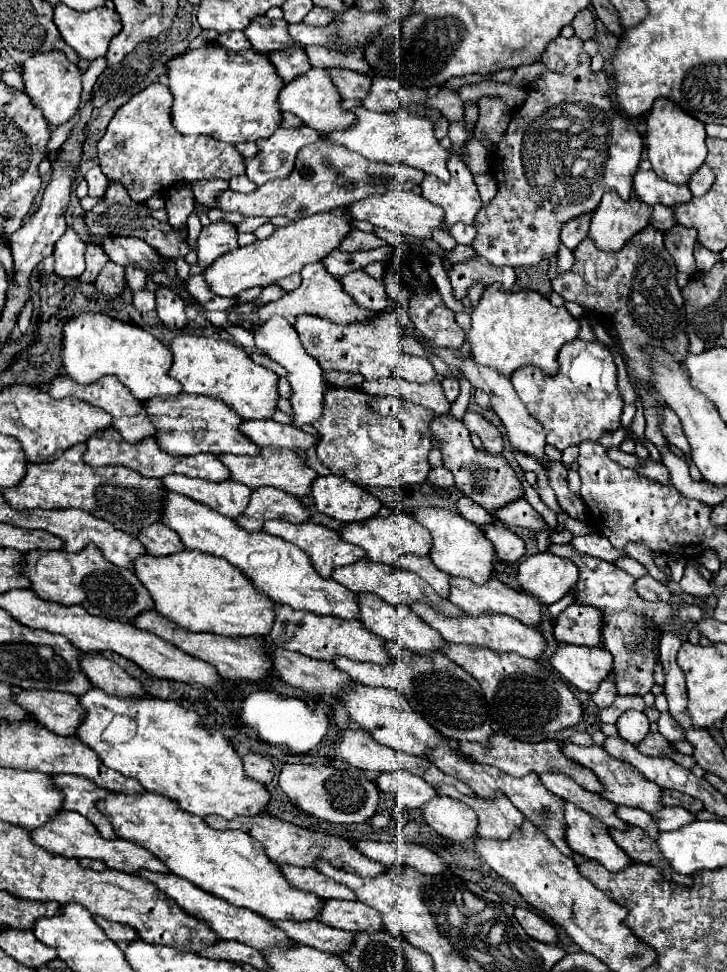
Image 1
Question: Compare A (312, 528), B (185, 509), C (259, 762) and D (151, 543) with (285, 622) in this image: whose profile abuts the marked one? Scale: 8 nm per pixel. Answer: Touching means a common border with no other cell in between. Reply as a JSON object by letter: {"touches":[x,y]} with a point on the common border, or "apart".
{"A":"apart","B":{"touches":[314,612]},"C":"apart","D":"apart"}

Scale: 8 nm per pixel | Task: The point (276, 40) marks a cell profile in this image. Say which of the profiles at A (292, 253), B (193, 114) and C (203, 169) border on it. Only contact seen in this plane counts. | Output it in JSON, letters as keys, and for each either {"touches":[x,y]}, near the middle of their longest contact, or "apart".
{"A":"apart","B":{"touches":[257,51]},"C":"apart"}

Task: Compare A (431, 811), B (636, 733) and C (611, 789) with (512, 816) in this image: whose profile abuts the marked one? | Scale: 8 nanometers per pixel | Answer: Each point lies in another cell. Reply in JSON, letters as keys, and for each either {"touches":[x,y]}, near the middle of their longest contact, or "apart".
{"A":{"touches":[465,804]},"B":"apart","C":"apart"}

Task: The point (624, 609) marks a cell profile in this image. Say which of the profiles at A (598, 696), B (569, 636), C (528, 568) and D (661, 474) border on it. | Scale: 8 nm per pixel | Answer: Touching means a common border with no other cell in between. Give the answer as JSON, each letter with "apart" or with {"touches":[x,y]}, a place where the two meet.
{"A":{"touches":[613,684]},"B":{"touches":[601,616]},"C":{"touches":[571,562]},"D":"apart"}

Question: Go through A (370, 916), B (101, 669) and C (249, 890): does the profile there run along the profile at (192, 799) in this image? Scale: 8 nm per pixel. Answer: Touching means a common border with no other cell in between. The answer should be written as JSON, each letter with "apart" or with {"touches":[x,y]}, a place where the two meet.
{"A":"apart","B":{"touches":[115,693]},"C":{"touches":[174,800]}}

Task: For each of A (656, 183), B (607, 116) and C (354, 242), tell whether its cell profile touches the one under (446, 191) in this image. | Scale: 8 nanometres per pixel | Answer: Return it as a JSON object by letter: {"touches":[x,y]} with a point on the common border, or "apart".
{"A":"apart","B":{"touches":[475,215]},"C":"apart"}

